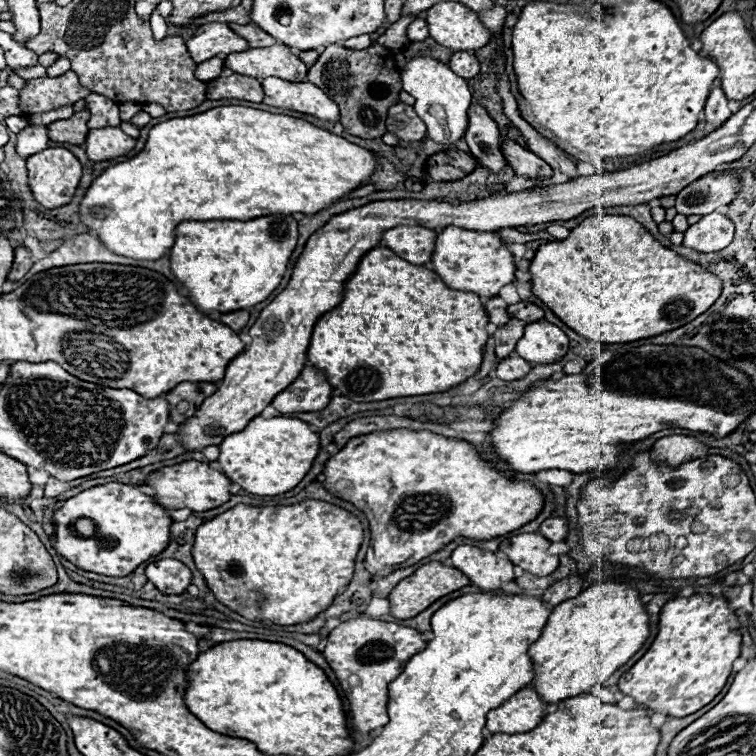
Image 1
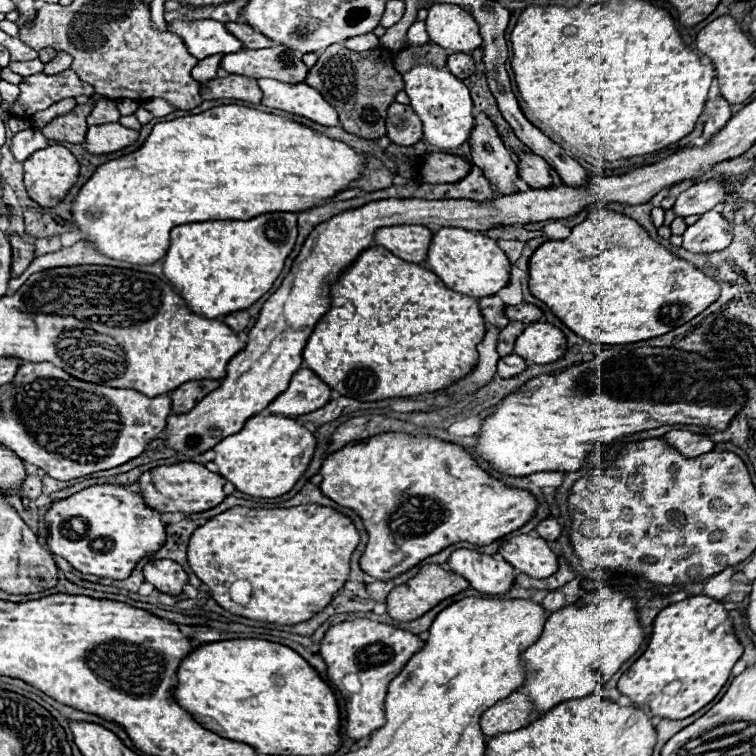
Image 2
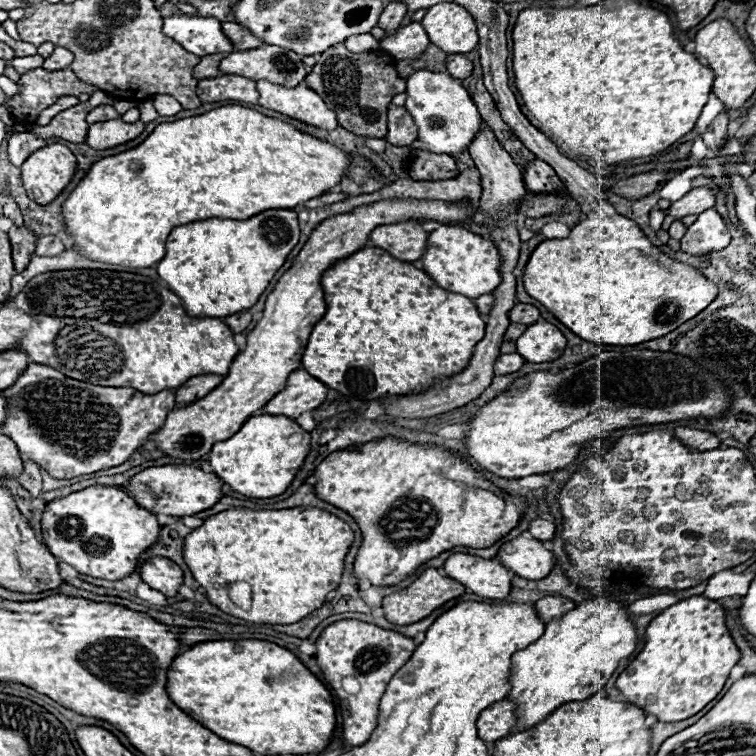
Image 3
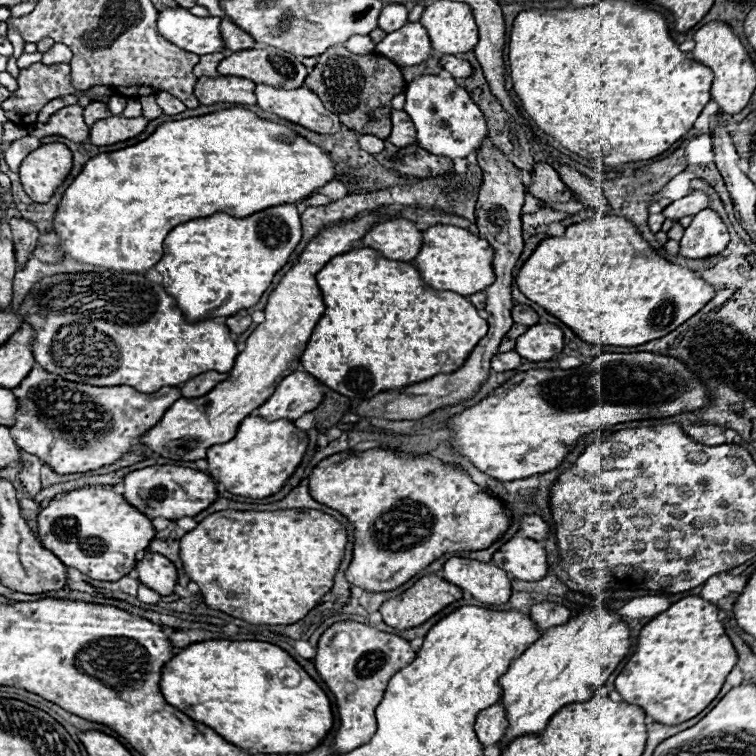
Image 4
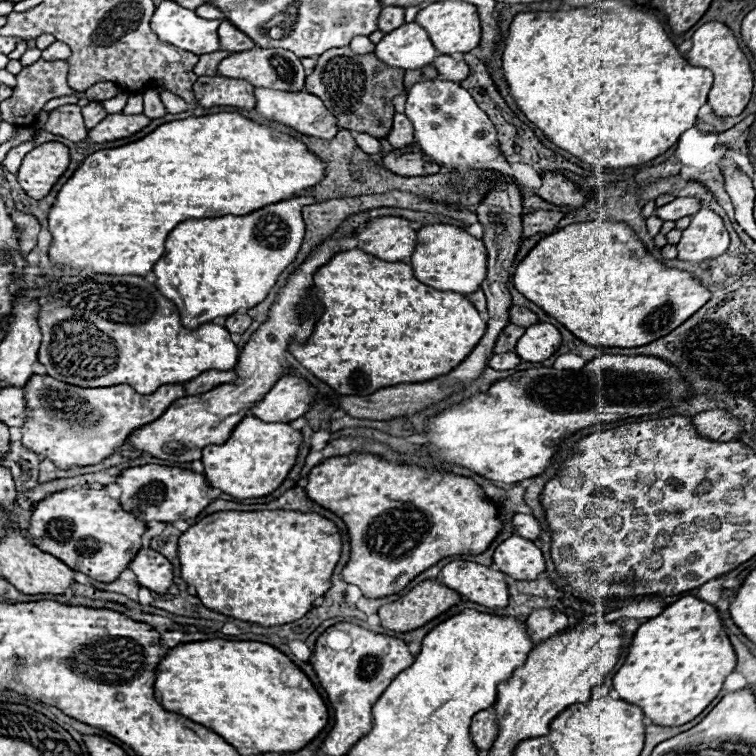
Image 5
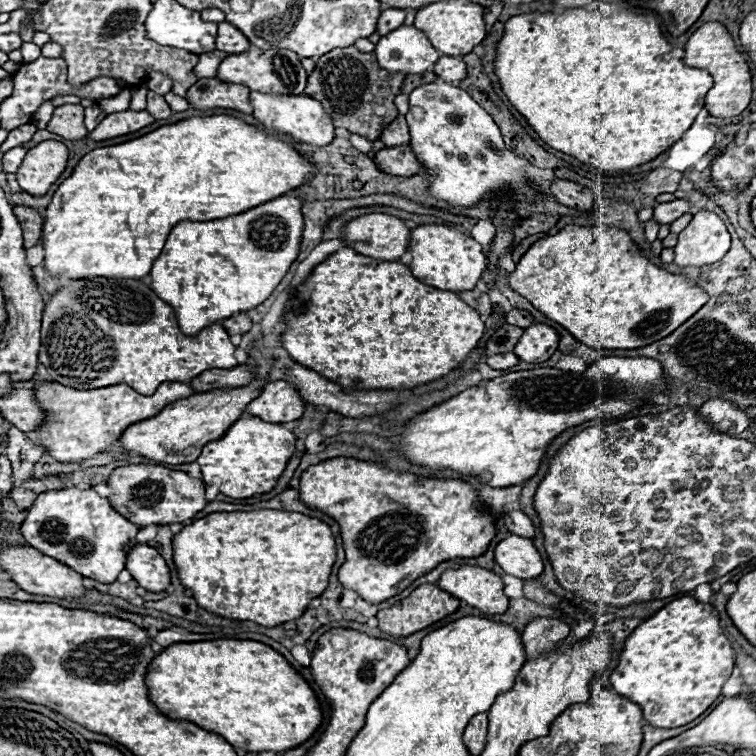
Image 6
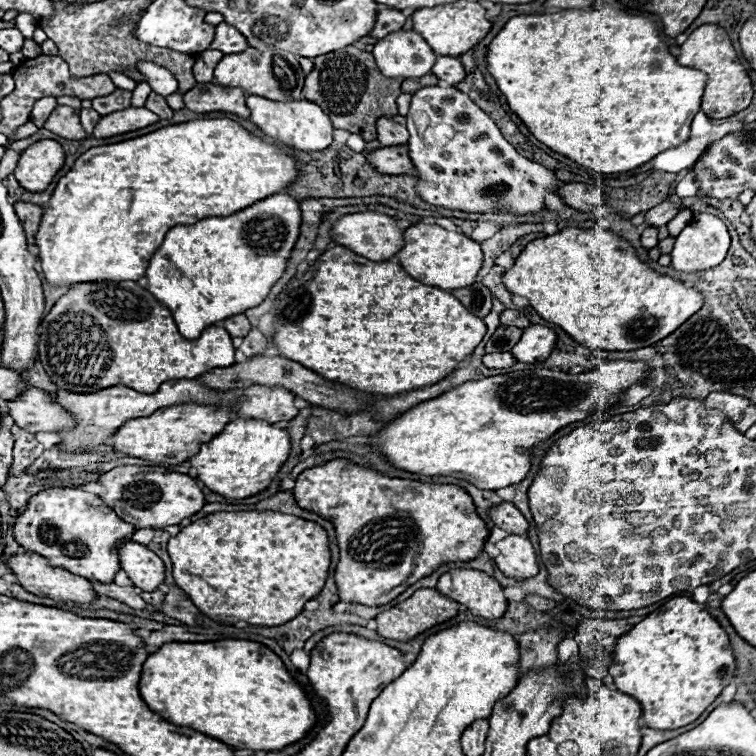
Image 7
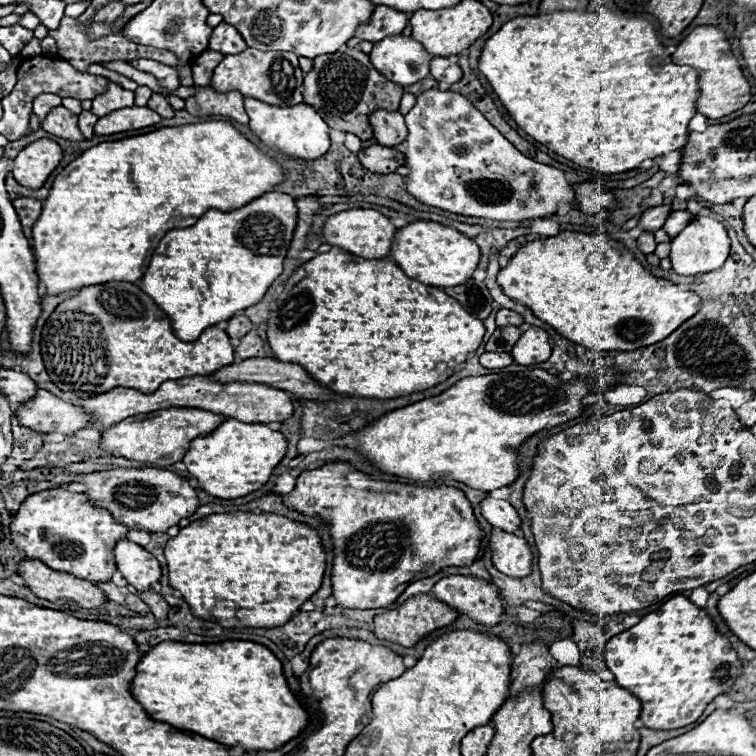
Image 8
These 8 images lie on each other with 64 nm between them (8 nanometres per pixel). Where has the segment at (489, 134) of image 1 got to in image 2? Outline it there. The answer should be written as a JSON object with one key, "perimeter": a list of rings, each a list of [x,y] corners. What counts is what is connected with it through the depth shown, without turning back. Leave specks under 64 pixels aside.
{"perimeter":[[[474,112],[474,128],[468,140],[472,150],[472,162],[482,168],[484,176],[496,186],[496,196],[516,192],[512,178],[516,178],[516,164],[510,150],[502,144],[494,122],[484,112]]]}

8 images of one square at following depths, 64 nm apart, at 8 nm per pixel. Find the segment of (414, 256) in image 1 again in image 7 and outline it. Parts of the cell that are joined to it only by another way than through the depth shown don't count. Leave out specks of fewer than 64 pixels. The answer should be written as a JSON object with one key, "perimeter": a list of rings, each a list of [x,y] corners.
{"perimeter":[[[380,212],[348,214],[348,216],[342,216],[332,228],[332,240],[336,244],[346,246],[354,254],[360,254],[368,260],[390,260],[390,258],[394,258],[404,248],[402,234],[404,234],[404,230],[398,228],[396,220],[392,216],[386,216]]]}

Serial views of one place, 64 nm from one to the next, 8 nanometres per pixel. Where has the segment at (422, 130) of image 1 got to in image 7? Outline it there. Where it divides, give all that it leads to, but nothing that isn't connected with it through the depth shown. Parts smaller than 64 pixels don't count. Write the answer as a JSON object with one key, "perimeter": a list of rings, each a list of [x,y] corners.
{"perimeter":[[[392,116],[392,118],[380,118],[378,120],[378,140],[382,146],[386,144],[406,144],[408,140],[408,130],[406,130],[406,120],[404,116]]]}

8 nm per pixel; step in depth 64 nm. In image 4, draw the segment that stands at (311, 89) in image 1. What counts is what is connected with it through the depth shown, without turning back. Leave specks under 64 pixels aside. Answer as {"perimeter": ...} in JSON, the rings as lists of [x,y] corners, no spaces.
{"perimeter":[[[256,84],[256,96],[258,96],[258,106],[262,110],[274,112],[308,130],[334,134],[340,132],[342,128],[338,116],[328,112],[322,106],[322,100],[306,86],[294,90],[282,90],[266,84]]]}

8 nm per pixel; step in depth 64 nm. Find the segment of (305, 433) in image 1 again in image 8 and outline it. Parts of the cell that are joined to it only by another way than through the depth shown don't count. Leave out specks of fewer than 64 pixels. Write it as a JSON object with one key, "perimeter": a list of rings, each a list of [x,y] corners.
{"perimeter":[[[228,418],[212,434],[192,440],[192,446],[184,454],[182,462],[208,494],[218,498],[242,498],[260,490],[270,480],[284,454],[286,438],[282,432],[276,432],[260,422],[246,424]]]}

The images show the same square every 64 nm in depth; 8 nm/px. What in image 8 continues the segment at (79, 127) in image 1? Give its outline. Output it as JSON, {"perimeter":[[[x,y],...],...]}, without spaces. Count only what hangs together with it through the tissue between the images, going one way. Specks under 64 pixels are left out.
{"perimeter":[[[56,106],[44,120],[42,120],[42,128],[54,136],[60,136],[64,140],[74,140],[80,142],[84,140],[82,132],[78,130],[78,118],[76,114],[72,114],[70,110],[66,110],[64,106]]]}

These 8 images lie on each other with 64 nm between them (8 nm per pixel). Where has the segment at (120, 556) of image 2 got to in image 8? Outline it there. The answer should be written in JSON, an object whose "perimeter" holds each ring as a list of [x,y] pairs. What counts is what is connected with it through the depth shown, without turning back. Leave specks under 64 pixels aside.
{"perimeter":[[[50,488],[32,494],[16,512],[12,524],[12,542],[26,558],[38,558],[54,570],[70,572],[82,580],[108,582],[116,572],[114,546],[128,536],[128,528],[118,524],[106,508],[98,508],[82,492]]]}

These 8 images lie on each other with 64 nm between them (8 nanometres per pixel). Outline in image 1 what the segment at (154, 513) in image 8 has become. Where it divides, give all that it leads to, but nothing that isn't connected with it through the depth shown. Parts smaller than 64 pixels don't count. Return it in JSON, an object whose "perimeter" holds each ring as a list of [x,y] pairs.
{"perimeter":[[[192,460],[192,462],[182,462],[176,466],[166,466],[154,474],[150,474],[146,484],[156,488],[154,498],[158,500],[158,504],[162,504],[168,510],[190,508],[192,512],[206,512],[206,510],[218,508],[220,504],[228,502],[232,482],[230,482],[230,478],[224,476],[224,472],[214,470],[204,462]]]}

